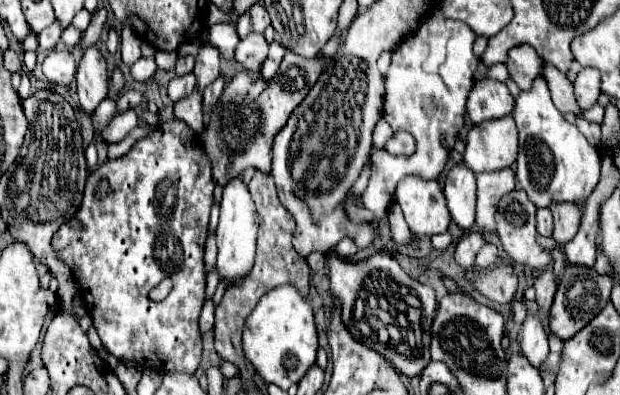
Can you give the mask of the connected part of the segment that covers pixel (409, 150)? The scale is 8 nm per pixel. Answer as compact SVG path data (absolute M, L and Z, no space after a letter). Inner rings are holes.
M396 132L396 134L392 136L392 140L386 144L386 150L388 150L390 154L410 156L410 154L414 154L414 150L416 150L414 136L412 136L412 134L406 134L406 132Z

